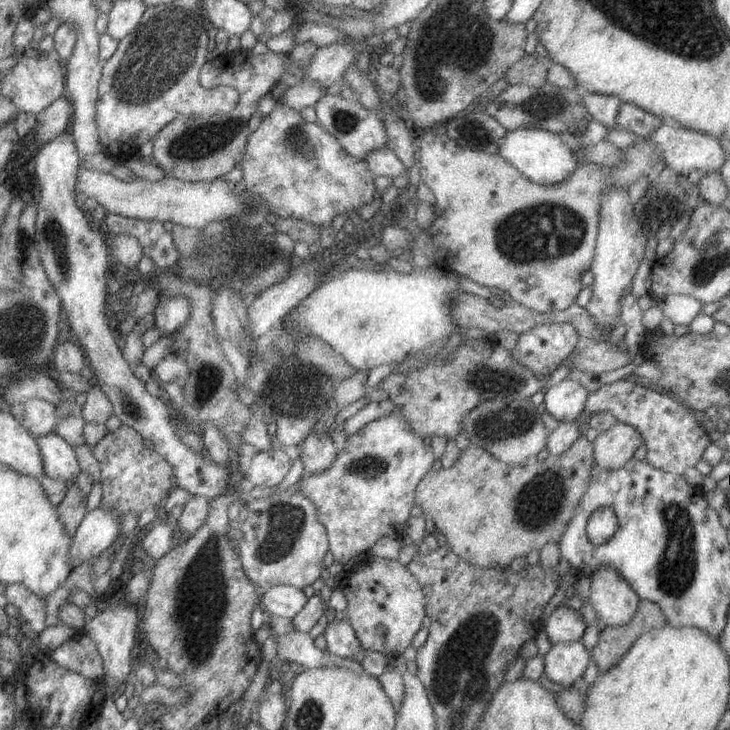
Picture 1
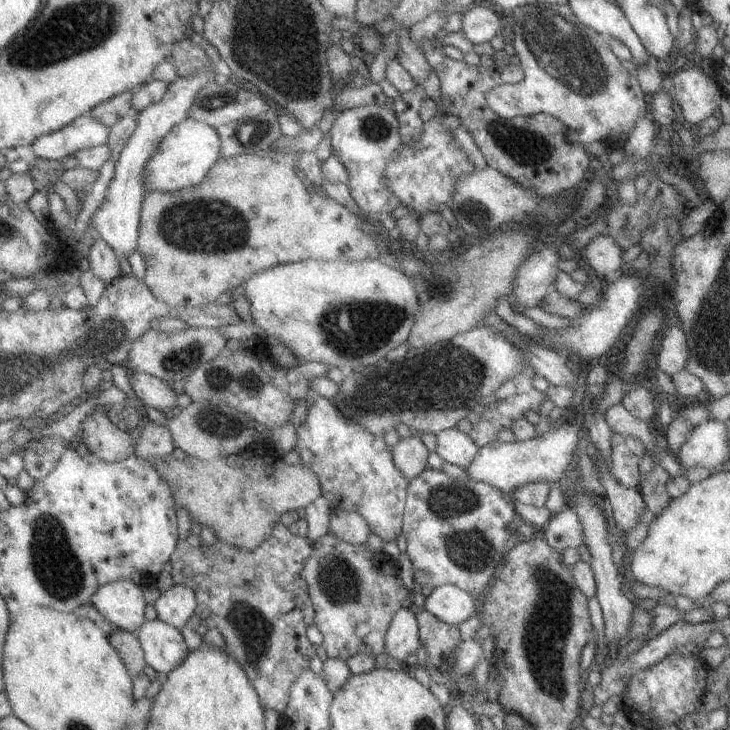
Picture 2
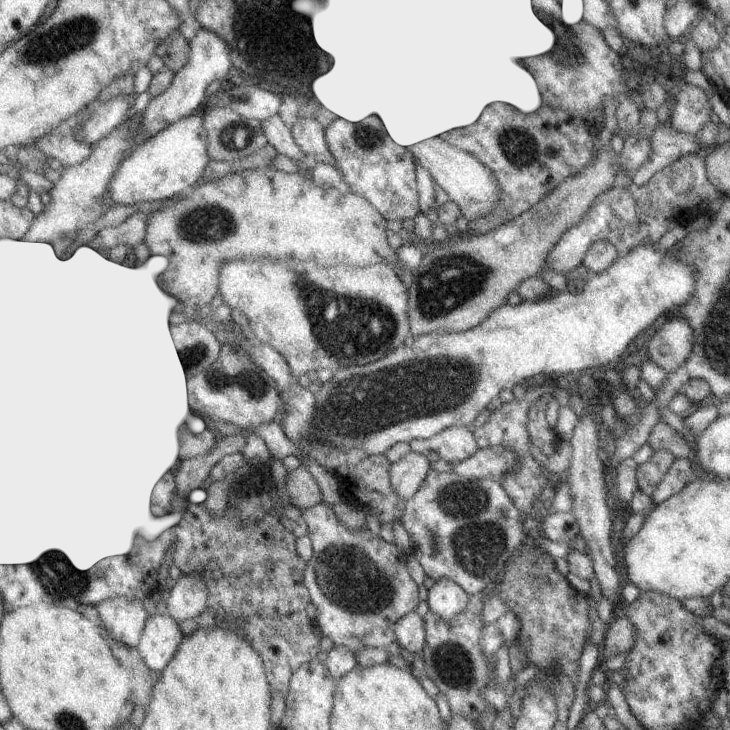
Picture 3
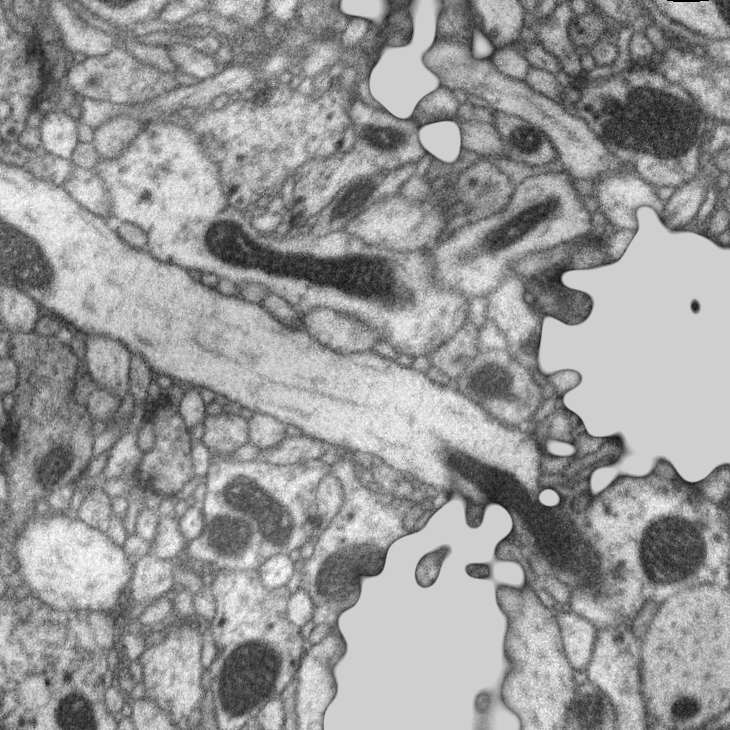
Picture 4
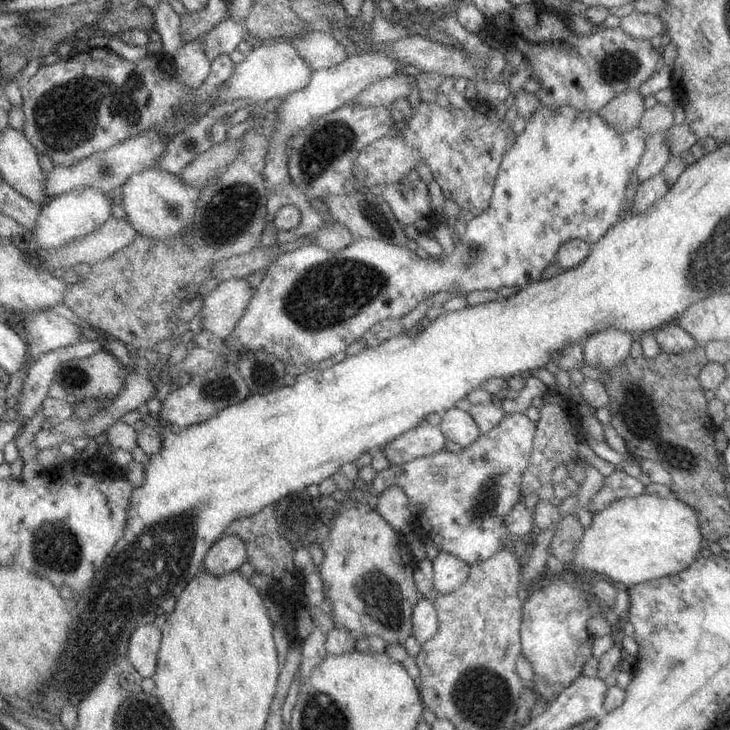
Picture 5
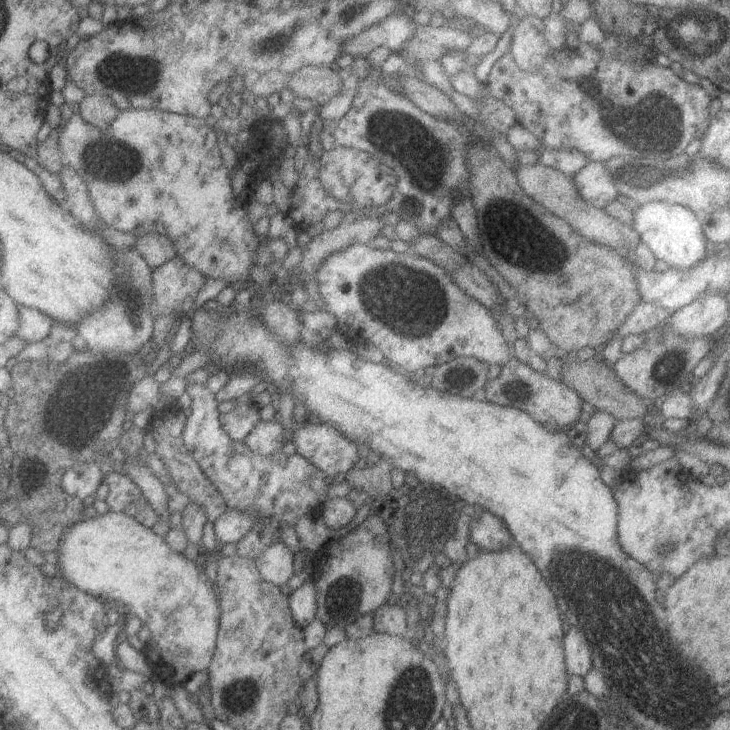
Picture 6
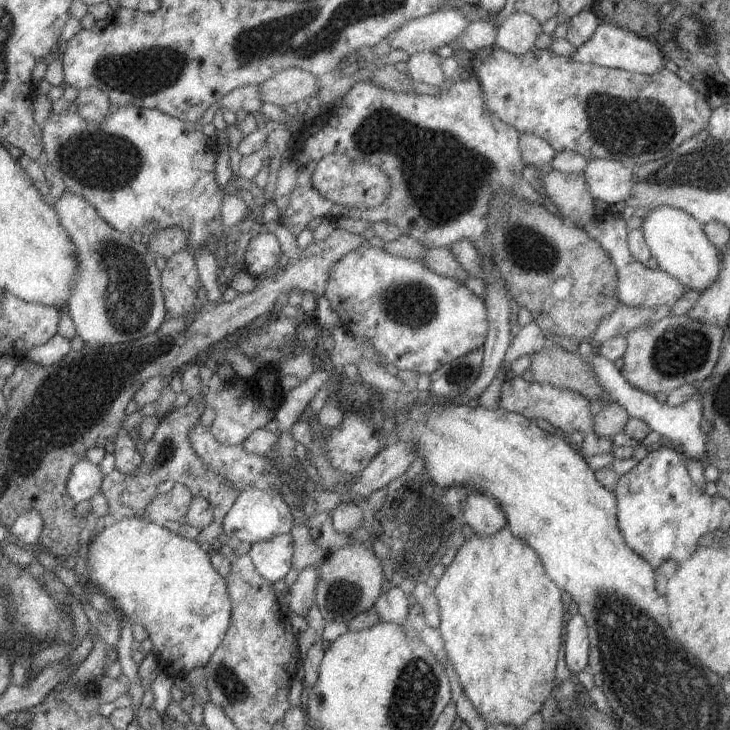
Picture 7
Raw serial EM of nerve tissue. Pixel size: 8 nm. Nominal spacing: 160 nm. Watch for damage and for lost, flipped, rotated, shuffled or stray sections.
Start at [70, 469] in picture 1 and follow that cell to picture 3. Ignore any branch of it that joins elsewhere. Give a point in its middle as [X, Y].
[724, 450]

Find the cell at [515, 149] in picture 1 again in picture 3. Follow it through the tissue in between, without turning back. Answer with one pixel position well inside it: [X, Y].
[168, 165]

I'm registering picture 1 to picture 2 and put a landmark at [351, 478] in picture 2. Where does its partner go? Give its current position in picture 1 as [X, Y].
[379, 493]

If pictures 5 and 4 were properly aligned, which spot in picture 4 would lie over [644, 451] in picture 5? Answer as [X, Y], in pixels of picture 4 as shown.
[71, 467]

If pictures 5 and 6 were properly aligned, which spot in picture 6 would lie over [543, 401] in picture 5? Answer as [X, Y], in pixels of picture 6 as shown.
[184, 408]

